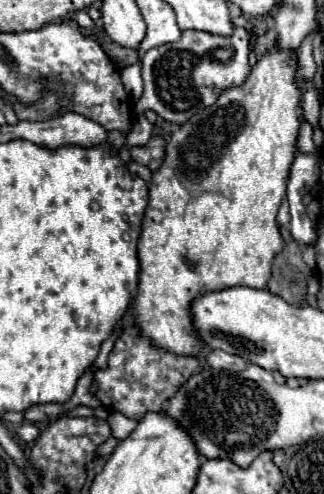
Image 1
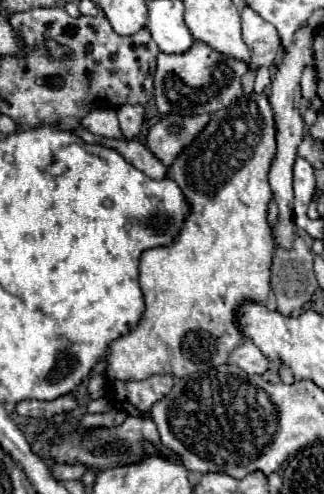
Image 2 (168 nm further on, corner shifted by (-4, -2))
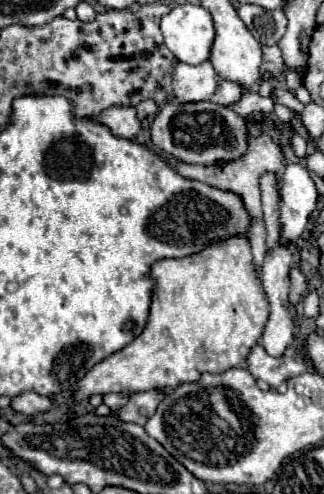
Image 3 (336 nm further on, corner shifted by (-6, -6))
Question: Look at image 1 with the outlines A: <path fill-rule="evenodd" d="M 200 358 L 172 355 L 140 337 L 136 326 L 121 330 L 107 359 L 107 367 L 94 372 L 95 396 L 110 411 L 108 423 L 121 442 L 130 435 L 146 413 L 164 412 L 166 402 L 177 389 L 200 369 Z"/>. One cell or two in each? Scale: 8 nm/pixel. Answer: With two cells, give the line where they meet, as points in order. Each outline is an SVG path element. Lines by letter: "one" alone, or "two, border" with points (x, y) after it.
A: two, border (110, 412), (122, 412), (137, 422)

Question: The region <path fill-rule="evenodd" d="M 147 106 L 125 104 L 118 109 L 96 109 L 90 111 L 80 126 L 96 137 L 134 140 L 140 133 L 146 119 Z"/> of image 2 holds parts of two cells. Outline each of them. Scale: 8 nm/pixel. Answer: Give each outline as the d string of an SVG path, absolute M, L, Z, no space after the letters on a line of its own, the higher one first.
M125 104L117 109L120 131L123 134L123 138L127 140L136 139L136 136L140 133L143 126L145 126L144 122L147 115L143 116L145 110L148 110L148 107L142 104Z
M96 109L90 111L80 123L80 126L96 137L108 139L123 139L117 109Z

